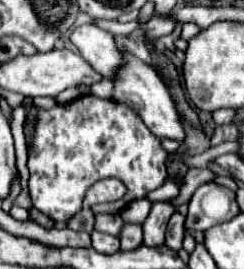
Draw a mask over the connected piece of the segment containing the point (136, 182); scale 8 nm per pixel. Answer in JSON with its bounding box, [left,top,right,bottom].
[27,93,167,221]

